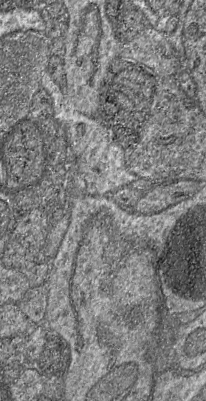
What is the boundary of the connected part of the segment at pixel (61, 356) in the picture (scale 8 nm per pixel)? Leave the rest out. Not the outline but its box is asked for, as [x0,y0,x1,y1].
[26,332,70,377]

